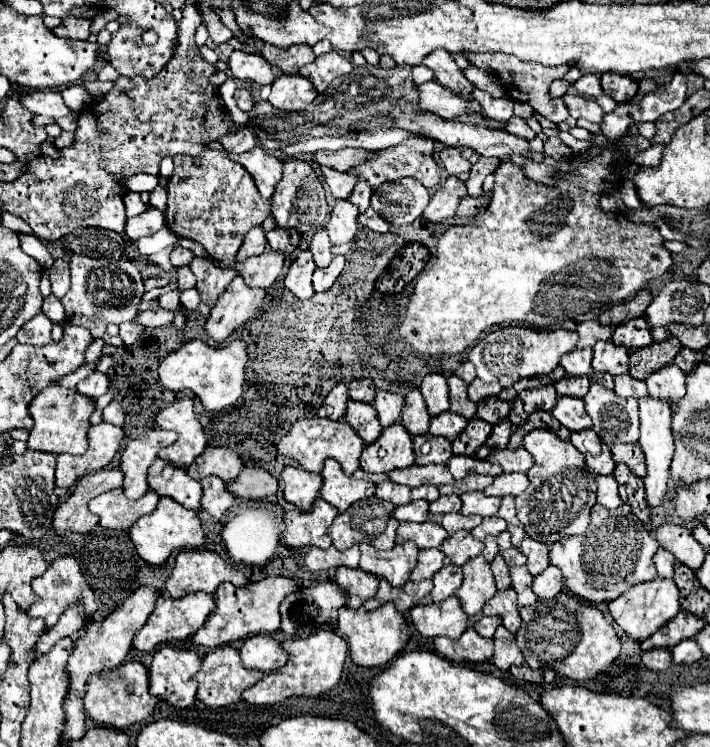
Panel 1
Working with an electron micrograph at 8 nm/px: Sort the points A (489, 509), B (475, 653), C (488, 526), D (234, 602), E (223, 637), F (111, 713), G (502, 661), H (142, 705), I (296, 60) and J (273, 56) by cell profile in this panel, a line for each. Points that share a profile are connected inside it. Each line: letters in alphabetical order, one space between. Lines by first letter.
A
B
C
D E
F H
G
I J

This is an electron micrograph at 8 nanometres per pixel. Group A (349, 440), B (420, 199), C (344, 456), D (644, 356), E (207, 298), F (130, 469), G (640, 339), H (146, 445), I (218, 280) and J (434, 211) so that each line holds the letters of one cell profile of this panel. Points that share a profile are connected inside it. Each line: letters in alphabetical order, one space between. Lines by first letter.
A C
B
D
E I
F H
G
J

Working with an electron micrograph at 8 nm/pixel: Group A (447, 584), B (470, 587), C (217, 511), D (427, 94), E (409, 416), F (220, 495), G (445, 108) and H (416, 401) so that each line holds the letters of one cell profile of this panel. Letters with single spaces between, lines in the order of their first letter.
A
B
C F
D G
E H

